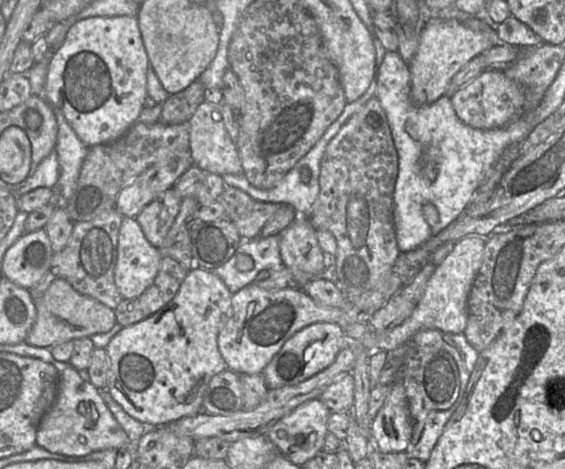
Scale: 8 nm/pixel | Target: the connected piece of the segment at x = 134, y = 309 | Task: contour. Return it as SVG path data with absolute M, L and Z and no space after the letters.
M163 257L152 285L136 298L123 298L114 310L117 322L126 327L161 310L177 294L188 271L175 259Z

